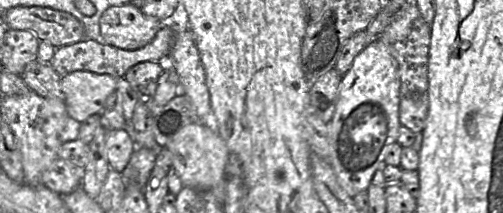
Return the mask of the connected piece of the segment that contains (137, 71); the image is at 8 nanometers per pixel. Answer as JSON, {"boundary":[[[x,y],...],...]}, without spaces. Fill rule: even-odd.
{"boundary":[[[164,61],[140,62],[125,73],[124,78],[137,95],[138,101],[146,103],[151,100],[164,65]]]}

